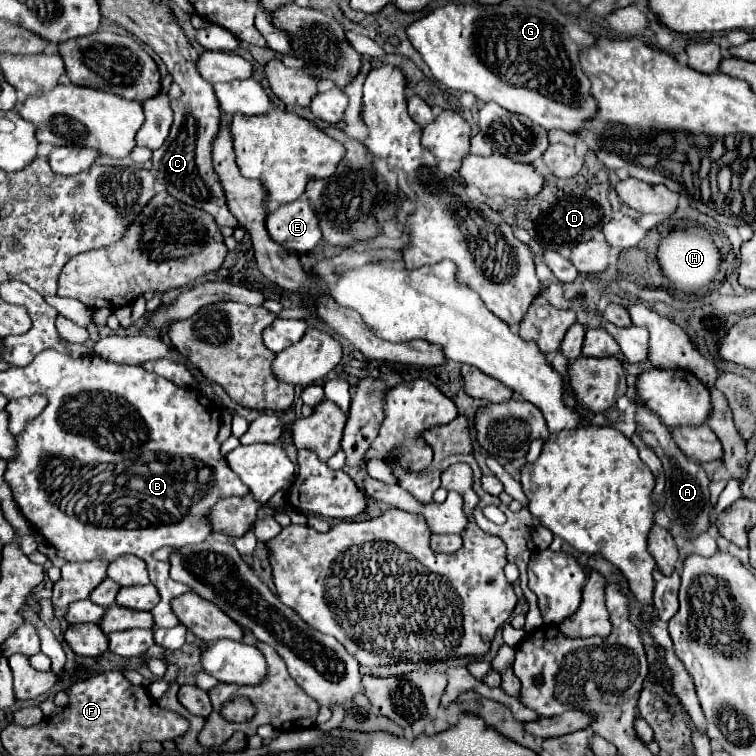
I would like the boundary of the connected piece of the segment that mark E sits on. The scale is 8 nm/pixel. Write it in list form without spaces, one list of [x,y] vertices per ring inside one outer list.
[[[306,198],[282,204],[272,210],[266,218],[266,228],[272,240],[292,248],[298,254],[310,252],[322,238],[318,216]]]

